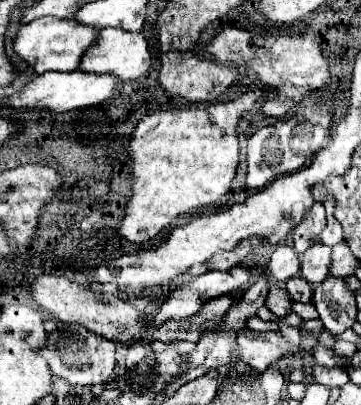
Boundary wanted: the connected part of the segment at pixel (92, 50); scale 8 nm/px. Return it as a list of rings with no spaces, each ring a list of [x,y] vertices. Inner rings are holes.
[[[103,28],[99,32],[99,42],[85,50],[77,70],[83,70],[87,74],[91,72],[93,74],[115,74],[115,78],[119,78],[121,82],[127,82],[127,80],[137,80],[145,76],[149,68],[151,68],[151,54],[147,48],[147,36],[143,32],[131,34],[131,32],[123,32],[115,28]]]

